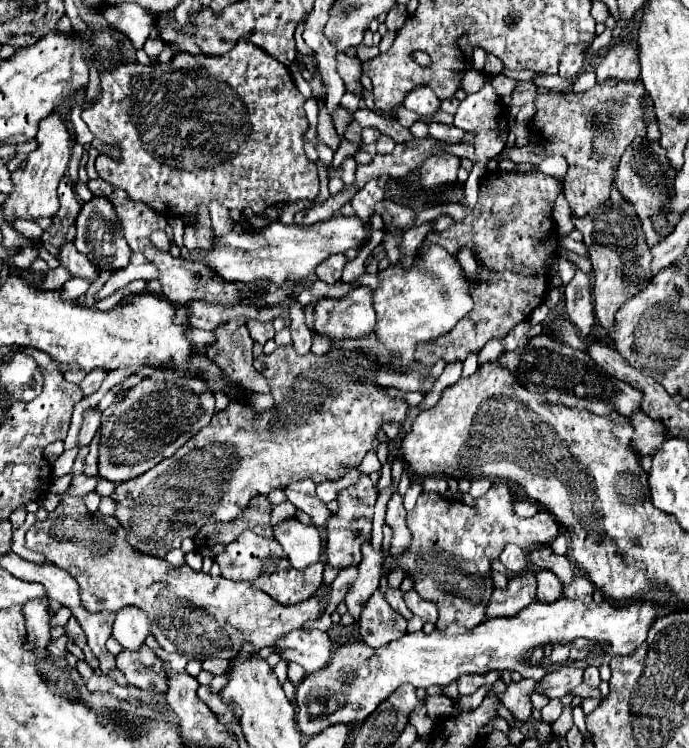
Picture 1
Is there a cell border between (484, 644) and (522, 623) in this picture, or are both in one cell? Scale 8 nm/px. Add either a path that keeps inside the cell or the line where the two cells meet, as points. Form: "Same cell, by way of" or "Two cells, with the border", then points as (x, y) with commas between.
Same cell, by way of (503, 634)

